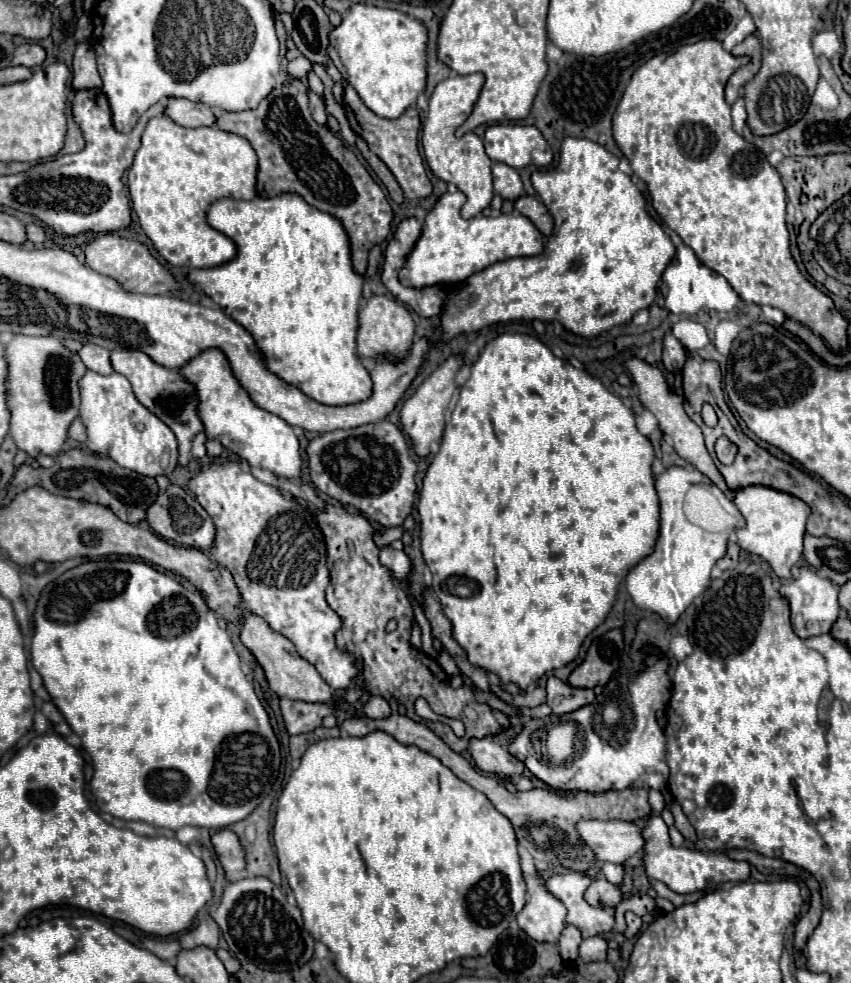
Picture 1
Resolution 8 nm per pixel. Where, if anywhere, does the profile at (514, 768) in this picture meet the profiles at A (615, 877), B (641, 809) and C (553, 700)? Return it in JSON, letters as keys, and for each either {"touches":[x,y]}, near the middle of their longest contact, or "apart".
{"A":"apart","B":{"touches":[480,770]},"C":"apart"}

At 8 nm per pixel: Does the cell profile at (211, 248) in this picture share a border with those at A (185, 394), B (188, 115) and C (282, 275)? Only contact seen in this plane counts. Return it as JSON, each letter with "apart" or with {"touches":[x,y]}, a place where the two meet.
{"A":"apart","B":{"touches":[187,126]},"C":{"touches":[221,232]}}

